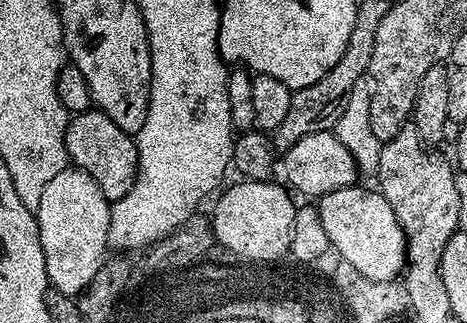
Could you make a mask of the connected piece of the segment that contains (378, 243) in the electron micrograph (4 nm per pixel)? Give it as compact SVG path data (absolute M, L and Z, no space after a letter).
M361 184L337 188L336 191L331 191L318 199L317 209L321 216L321 224L325 224L325 232L329 232L334 253L339 253L338 257L342 261L352 265L360 278L395 282L400 277L407 260L407 241L393 208L389 208L389 204L378 189L366 190Z

